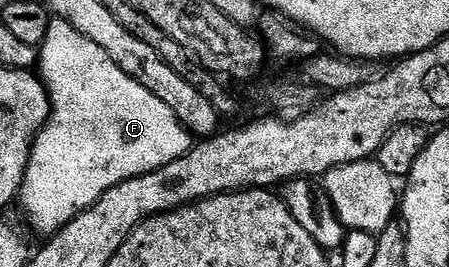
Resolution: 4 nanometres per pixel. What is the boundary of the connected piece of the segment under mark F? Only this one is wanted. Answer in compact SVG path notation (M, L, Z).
M55 18L48 29L48 37L44 37L40 48L41 67L40 78L45 83L46 90L50 92L50 119L45 127L39 131L37 139L34 140L34 147L30 150L28 169L20 192L20 204L22 203L23 209L26 210L31 225L42 234L42 237L49 237L64 225L68 225L68 221L72 221L72 217L84 213L84 209L88 209L93 203L100 201L100 197L104 197L104 193L108 193L108 189L112 189L112 185L120 185L120 181L125 179L140 177L144 173L152 173L156 169L176 161L176 157L190 151L192 146L191 132L178 119L176 113L172 113L172 109L168 109L168 105L164 105L164 101L160 101L160 97L151 93L140 80L124 73L124 69L120 69L120 65L116 65L116 61L112 61L112 57L108 57L108 53L96 41L92 41L84 33L80 33L75 27L68 25L63 19Z

